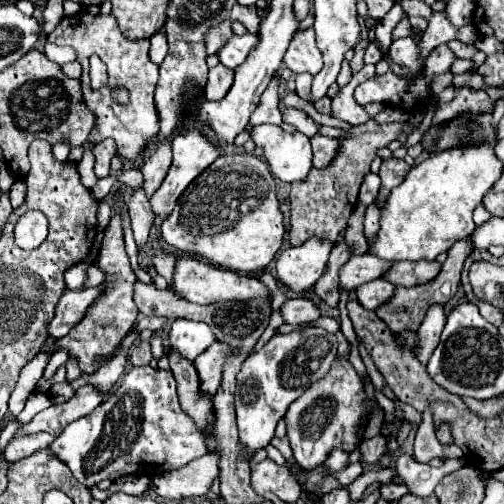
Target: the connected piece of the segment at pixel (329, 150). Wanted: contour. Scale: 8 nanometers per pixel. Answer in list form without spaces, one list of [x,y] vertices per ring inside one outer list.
[[[316,133],[310,139],[310,143],[312,143],[312,153],[314,153],[312,167],[328,167],[328,163],[334,159],[334,155],[338,151],[338,141]]]

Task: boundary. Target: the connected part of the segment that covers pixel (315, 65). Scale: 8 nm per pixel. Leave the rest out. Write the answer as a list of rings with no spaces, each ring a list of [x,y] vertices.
[[[308,27],[304,31],[298,31],[292,41],[290,47],[284,55],[284,65],[292,71],[292,73],[310,73],[316,75],[322,69],[322,53],[316,47],[316,33],[314,27]]]

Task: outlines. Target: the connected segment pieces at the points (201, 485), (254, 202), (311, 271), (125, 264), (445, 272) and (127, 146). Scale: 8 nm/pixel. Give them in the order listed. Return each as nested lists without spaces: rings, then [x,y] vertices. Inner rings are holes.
[[[206,453],[200,459],[190,461],[188,465],[158,473],[152,479],[152,489],[164,499],[200,499],[208,493],[212,481],[218,477],[218,459],[216,453]]]
[[[228,153],[216,159],[180,195],[174,211],[162,223],[162,237],[182,253],[196,255],[216,267],[240,273],[266,269],[286,237],[268,165],[252,153]]]
[[[312,237],[308,243],[282,251],[276,271],[278,279],[292,291],[310,289],[324,273],[334,243],[324,237]]]
[[[114,199],[114,211],[116,211],[116,215],[112,217],[110,225],[104,231],[104,241],[102,241],[100,253],[94,261],[94,265],[98,269],[102,269],[104,275],[106,275],[106,281],[102,283],[104,291],[96,299],[96,303],[92,303],[92,307],[88,307],[84,319],[76,327],[72,327],[72,331],[64,339],[58,339],[54,343],[54,351],[66,349],[68,355],[78,361],[82,373],[94,373],[98,357],[100,359],[112,357],[114,351],[124,341],[124,337],[134,329],[136,319],[138,319],[138,311],[136,311],[136,305],[132,301],[132,287],[136,283],[136,275],[134,275],[134,271],[130,267],[130,261],[128,261],[128,255],[124,251],[122,221],[120,221],[120,211],[118,211],[116,199]]]
[[[470,235],[464,237],[464,239],[460,239],[460,241],[448,251],[448,259],[446,259],[446,263],[442,265],[440,275],[438,275],[432,283],[416,285],[416,287],[410,287],[410,289],[406,289],[406,287],[396,287],[392,299],[386,301],[386,303],[382,303],[382,305],[376,309],[376,315],[390,327],[390,331],[392,331],[394,335],[402,335],[404,331],[416,331],[416,329],[420,327],[422,319],[426,317],[428,307],[432,307],[432,305],[436,305],[436,303],[438,303],[438,305],[446,305],[446,303],[456,295],[458,283],[460,283],[462,265],[464,265],[464,261],[466,261],[466,257],[472,253],[472,249],[474,249],[474,241],[472,241]]]
[[[82,11],[74,17],[64,17],[60,25],[48,35],[50,43],[56,45],[70,45],[76,51],[76,59],[82,65],[82,101],[86,107],[96,115],[96,125],[88,135],[88,143],[98,145],[104,139],[112,139],[116,143],[116,155],[120,155],[126,161],[134,161],[142,151],[146,151],[148,141],[158,133],[158,113],[154,105],[154,87],[158,81],[158,65],[154,65],[148,57],[148,39],[130,41],[120,35],[120,29],[116,27],[116,19],[110,15],[90,15]],[[96,53],[106,65],[108,65],[108,83],[94,91],[90,87],[88,77],[88,59]],[[124,87],[130,93],[128,103],[120,103],[114,99],[112,89]]]

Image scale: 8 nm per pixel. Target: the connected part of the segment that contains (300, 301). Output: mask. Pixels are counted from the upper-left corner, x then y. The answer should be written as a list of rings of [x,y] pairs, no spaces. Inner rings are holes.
[[[288,297],[280,309],[282,317],[290,325],[300,325],[300,323],[312,323],[320,317],[318,305],[314,305],[312,299],[308,297]]]

